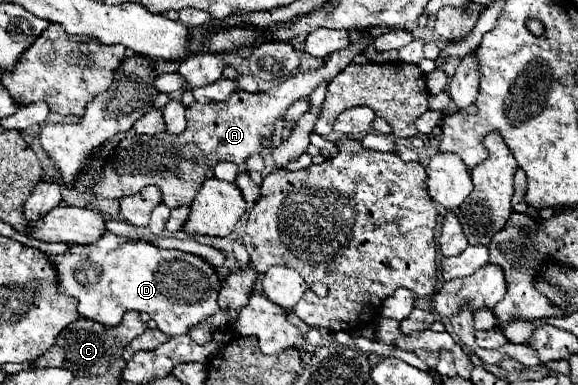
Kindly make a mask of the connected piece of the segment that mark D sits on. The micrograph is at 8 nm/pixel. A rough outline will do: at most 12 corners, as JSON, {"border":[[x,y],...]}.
{"border":[[112,235],[50,259],[78,313],[126,311],[188,333],[220,309],[220,277],[178,249]]}

